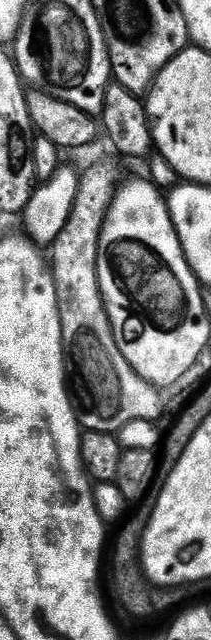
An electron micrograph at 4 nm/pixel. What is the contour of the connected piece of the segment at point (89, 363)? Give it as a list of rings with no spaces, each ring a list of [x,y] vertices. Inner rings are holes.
[[[95,163],[92,165],[91,168],[88,169],[86,172],[85,170],[80,174],[79,176],[79,192],[77,193],[77,201],[73,205],[73,209],[69,213],[69,221],[65,221],[65,229],[61,229],[61,233],[58,235],[58,237],[55,238],[54,244],[53,244],[53,250],[55,252],[50,252],[49,255],[49,263],[50,266],[53,268],[53,274],[55,277],[55,288],[57,289],[57,297],[59,298],[59,316],[61,317],[61,333],[63,334],[63,349],[66,355],[66,358],[69,360],[70,366],[73,368],[75,366],[75,371],[79,376],[76,377],[75,383],[73,379],[73,395],[74,398],[77,400],[77,406],[75,408],[75,418],[79,421],[79,426],[82,428],[83,431],[96,431],[97,433],[109,433],[110,435],[116,434],[119,430],[122,429],[125,425],[129,425],[129,421],[155,421],[158,420],[158,415],[162,413],[163,411],[163,399],[161,396],[160,388],[155,387],[153,384],[151,384],[149,381],[145,381],[142,379],[140,375],[136,373],[136,371],[131,368],[129,365],[129,361],[125,361],[125,357],[121,353],[121,349],[119,348],[119,342],[117,341],[117,337],[115,336],[115,330],[113,329],[113,325],[111,324],[111,318],[109,317],[109,313],[107,312],[107,302],[103,300],[103,293],[101,291],[101,285],[99,284],[99,242],[101,241],[101,235],[103,233],[103,226],[105,225],[105,221],[107,220],[107,215],[111,211],[111,203],[115,200],[115,194],[117,192],[117,188],[120,186],[121,178],[119,179],[119,171],[117,168],[114,167],[111,163]]]

